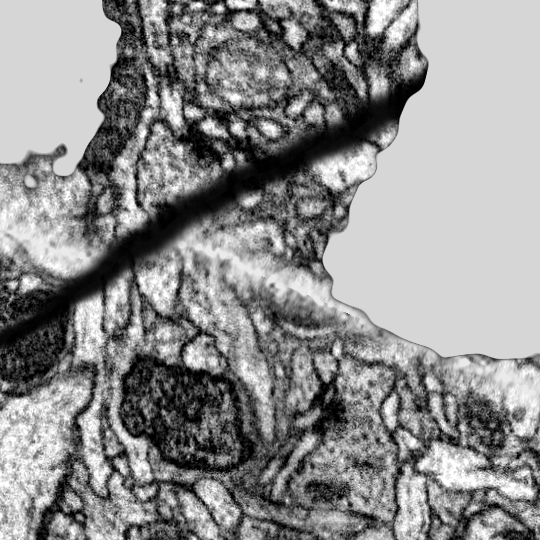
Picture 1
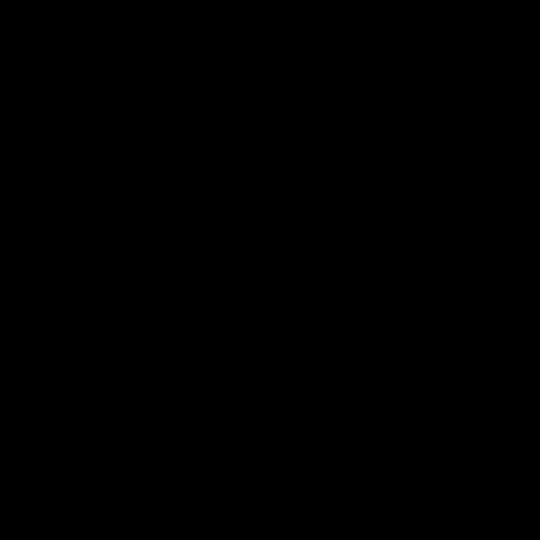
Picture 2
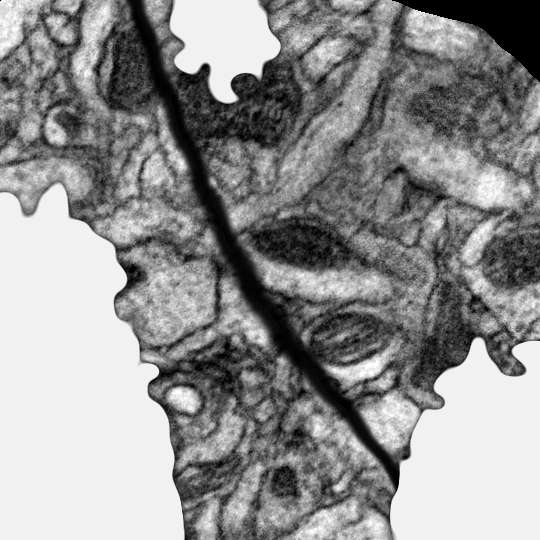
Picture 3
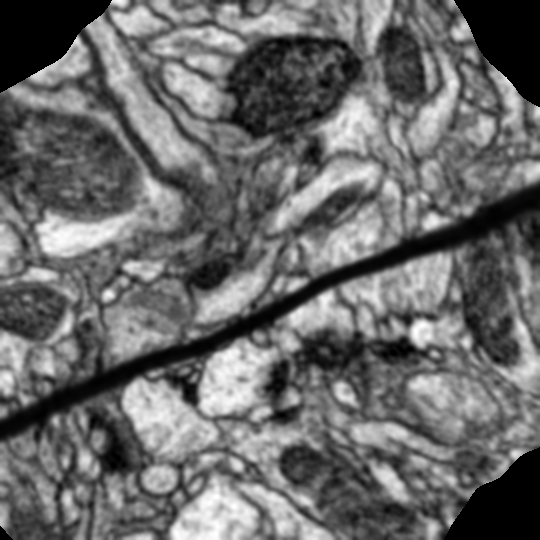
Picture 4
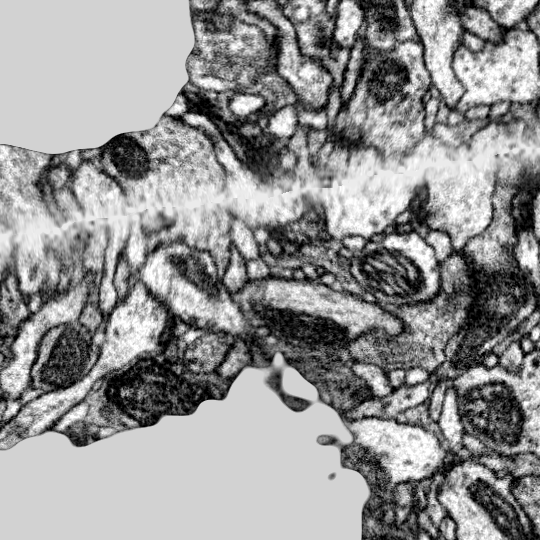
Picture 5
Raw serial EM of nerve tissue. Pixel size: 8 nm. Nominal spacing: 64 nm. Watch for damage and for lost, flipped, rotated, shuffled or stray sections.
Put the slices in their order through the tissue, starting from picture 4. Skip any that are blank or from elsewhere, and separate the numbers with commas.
4, 5, 3, 1

